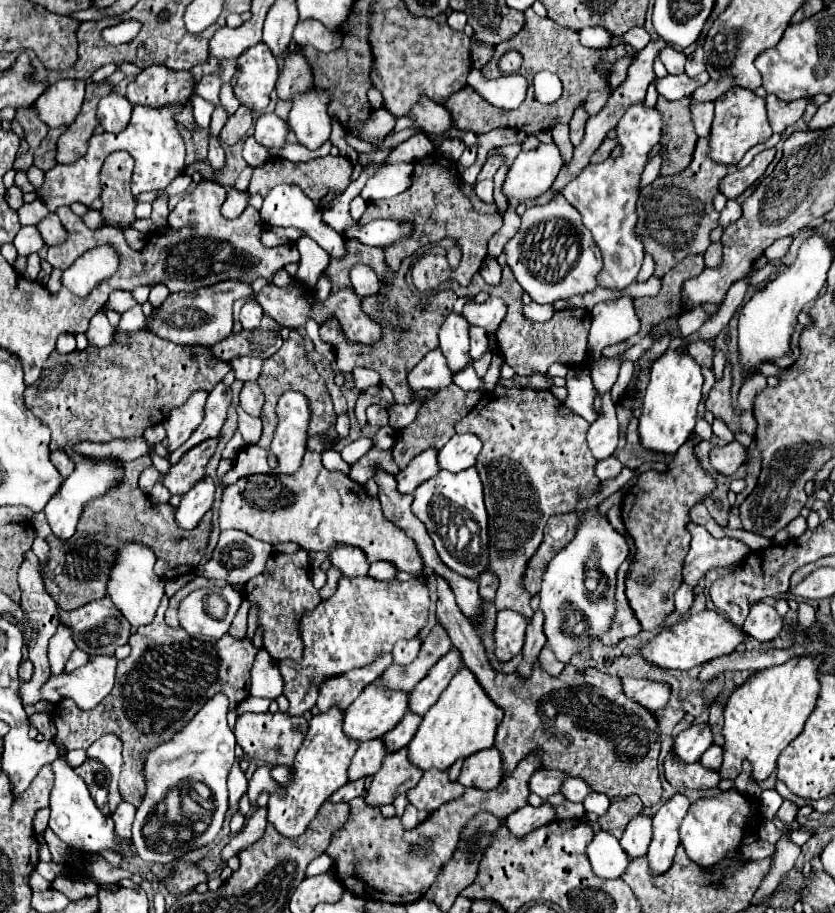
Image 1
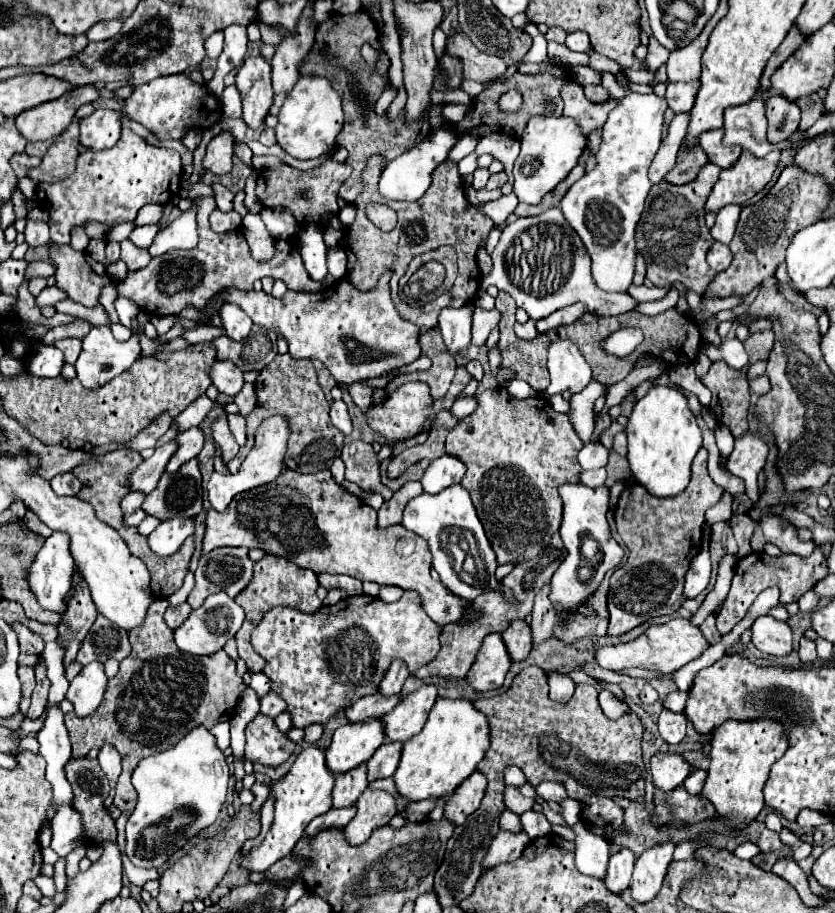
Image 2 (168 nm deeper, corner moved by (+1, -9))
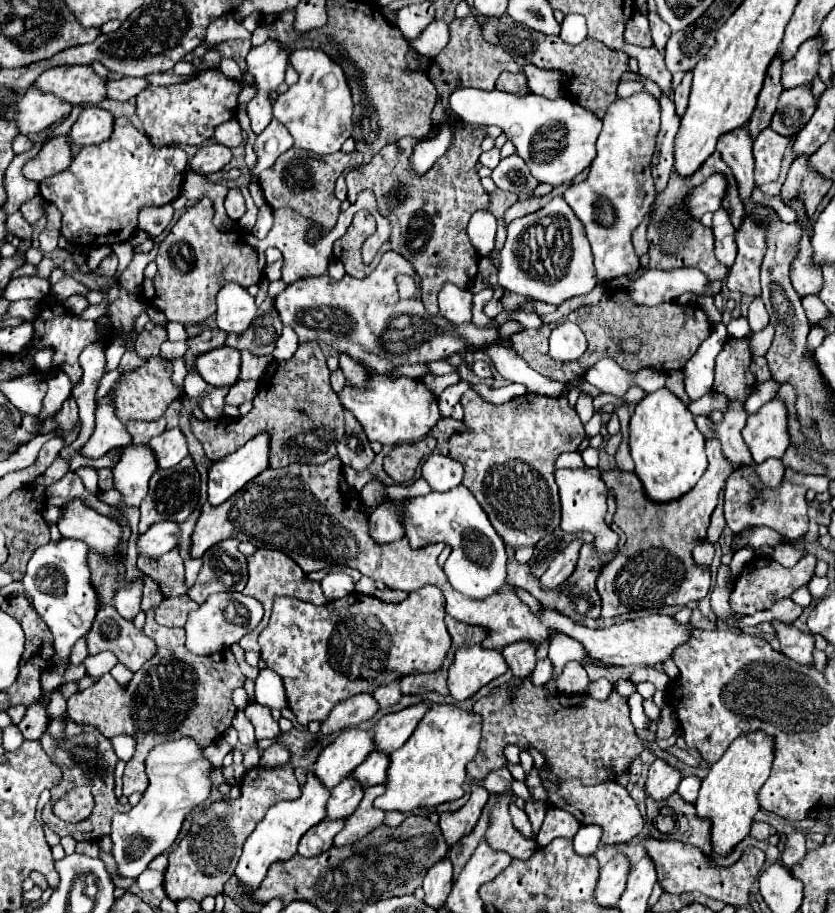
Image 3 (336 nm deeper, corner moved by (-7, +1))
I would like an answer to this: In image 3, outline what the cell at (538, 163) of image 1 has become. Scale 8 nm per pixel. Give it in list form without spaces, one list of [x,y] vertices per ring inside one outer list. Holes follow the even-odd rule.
[[[456,89],[450,97],[452,111],[468,123],[498,125],[514,143],[516,153],[526,161],[530,173],[540,183],[564,185],[582,173],[596,157],[596,139],[602,131],[602,121],[576,101],[566,97],[548,99],[528,93],[524,97],[500,91]]]

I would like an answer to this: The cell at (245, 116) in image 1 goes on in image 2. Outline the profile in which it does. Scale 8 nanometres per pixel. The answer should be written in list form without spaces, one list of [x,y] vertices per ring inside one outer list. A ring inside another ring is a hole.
[[[222,131],[208,143],[204,167],[218,175],[230,173],[232,171],[232,155],[234,155],[234,135],[230,131]]]

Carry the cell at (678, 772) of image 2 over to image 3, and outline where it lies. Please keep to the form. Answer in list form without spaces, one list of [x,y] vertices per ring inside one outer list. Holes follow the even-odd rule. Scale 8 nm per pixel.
[[[656,759],[648,771],[648,779],[644,783],[644,789],[646,789],[646,797],[654,799],[654,801],[662,801],[662,799],[668,799],[678,783],[680,783],[680,773],[666,765],[662,759]]]

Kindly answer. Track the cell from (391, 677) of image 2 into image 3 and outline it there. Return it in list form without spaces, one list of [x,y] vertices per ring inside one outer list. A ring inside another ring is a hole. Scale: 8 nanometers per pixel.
[[[390,683],[390,685],[386,685],[386,687],[378,687],[378,689],[372,693],[372,697],[376,699],[378,707],[384,711],[384,709],[388,709],[388,707],[392,707],[394,703],[400,701],[400,683]]]

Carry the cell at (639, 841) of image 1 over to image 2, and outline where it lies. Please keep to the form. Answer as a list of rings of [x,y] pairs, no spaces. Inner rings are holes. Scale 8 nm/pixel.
[[[620,849],[618,853],[612,855],[612,861],[608,865],[608,877],[604,879],[612,893],[618,895],[630,885],[634,863],[636,863],[636,857],[630,849]]]

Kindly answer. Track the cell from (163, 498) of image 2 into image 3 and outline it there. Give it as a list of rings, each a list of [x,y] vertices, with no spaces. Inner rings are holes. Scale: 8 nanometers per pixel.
[[[192,457],[182,459],[176,467],[170,467],[170,469],[164,469],[164,471],[158,469],[150,479],[148,495],[140,505],[138,533],[142,535],[144,531],[148,531],[150,525],[154,525],[158,521],[174,521],[174,523],[186,521],[186,517],[192,513],[192,509],[198,503],[198,491],[200,491],[200,475],[194,467]]]

